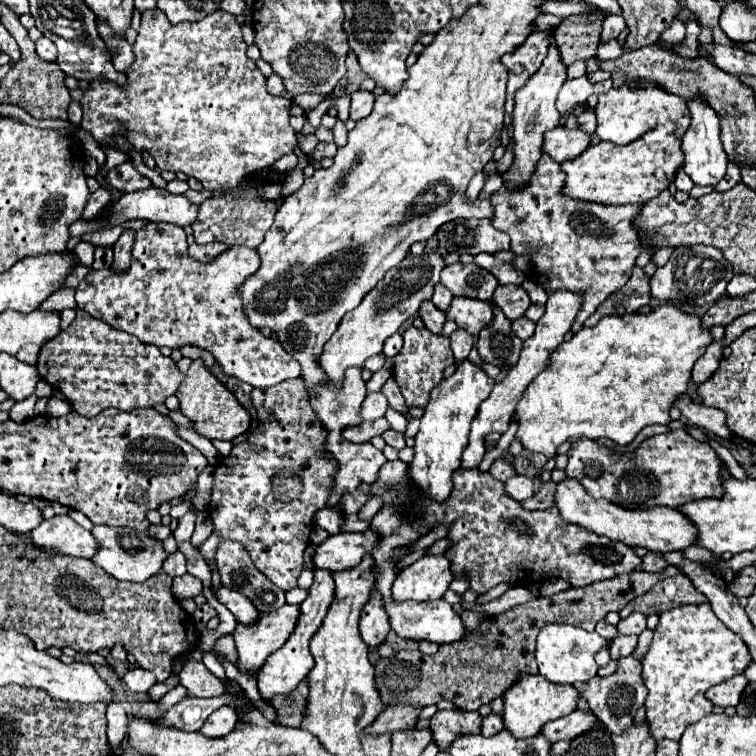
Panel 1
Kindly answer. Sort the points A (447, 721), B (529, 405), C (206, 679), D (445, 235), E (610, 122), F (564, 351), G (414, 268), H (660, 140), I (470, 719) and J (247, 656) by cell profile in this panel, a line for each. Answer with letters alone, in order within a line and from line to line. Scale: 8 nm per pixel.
A I
B F
C
D
E
G
H
J

